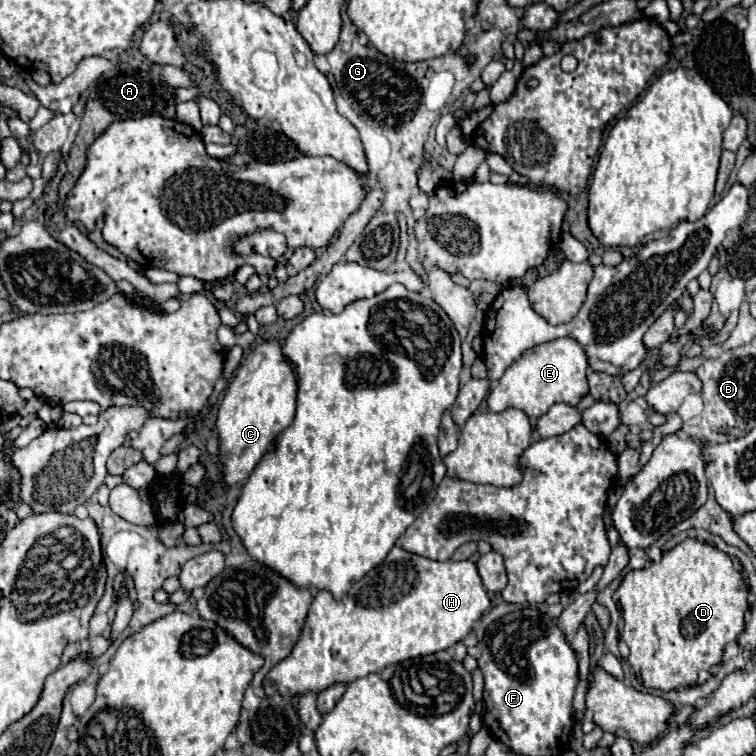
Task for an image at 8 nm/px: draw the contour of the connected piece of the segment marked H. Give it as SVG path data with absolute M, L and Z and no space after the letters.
M393 546L377 568L355 582L341 602L325 590L319 590L315 596L317 598L313 598L305 626L291 654L277 662L265 676L265 684L271 684L281 696L301 696L307 692L319 694L331 684L351 684L357 678L363 678L371 672L381 672L383 668L399 664L407 658L447 650L463 640L481 614L491 606L477 574L477 566L471 560L437 562L411 554L399 546Z

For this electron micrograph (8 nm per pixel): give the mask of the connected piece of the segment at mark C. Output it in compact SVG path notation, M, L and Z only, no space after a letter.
M277 340L265 342L247 352L225 392L225 398L219 404L215 422L223 488L231 488L241 480L247 480L247 476L255 470L255 464L259 464L263 452L271 448L275 436L279 436L279 432L283 432L283 428L287 428L295 418L295 396L297 378Z

